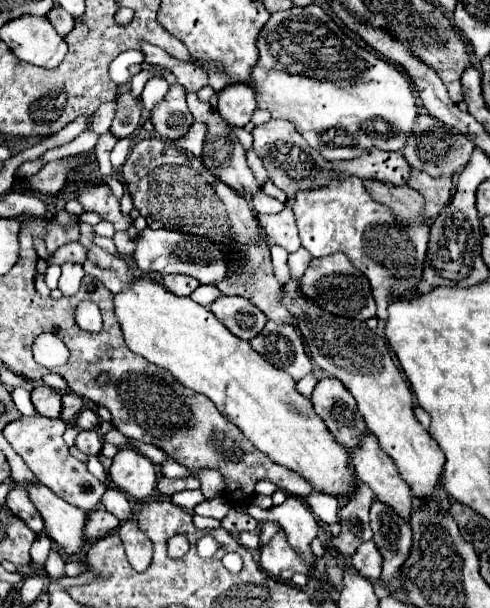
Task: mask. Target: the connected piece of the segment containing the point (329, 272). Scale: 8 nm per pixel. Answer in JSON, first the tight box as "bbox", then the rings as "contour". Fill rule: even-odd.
{"bbox":[300,253,376,321],"contour":[[[332,253],[322,259],[312,259],[310,267],[300,279],[300,289],[306,297],[312,297],[316,303],[320,303],[320,307],[334,315],[352,317],[358,321],[366,321],[376,315],[376,303],[368,279],[348,261],[344,253]]]}

